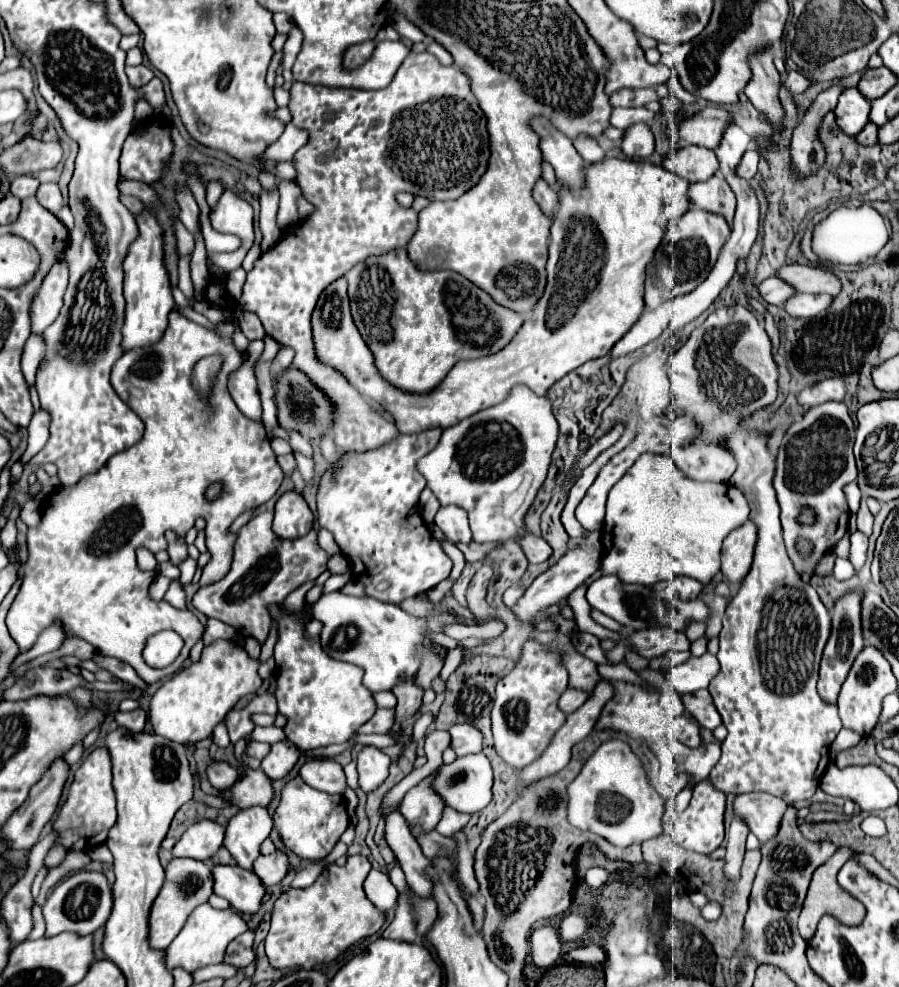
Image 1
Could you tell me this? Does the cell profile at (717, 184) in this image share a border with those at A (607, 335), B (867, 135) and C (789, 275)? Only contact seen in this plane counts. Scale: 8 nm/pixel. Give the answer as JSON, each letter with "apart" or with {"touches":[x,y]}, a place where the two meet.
{"A":{"touches":[689,198]},"B":"apart","C":"apart"}

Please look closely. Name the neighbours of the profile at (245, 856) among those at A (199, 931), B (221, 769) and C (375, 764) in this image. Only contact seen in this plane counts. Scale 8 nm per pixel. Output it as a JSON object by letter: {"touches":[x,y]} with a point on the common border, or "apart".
{"A":"apart","B":"apart","C":"apart"}

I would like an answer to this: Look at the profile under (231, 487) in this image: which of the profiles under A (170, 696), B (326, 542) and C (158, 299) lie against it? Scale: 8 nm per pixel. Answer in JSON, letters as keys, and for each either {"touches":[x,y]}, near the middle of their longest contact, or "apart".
{"A":{"touches":[172,675]},"B":"apart","C":{"touches":[157,340]}}

